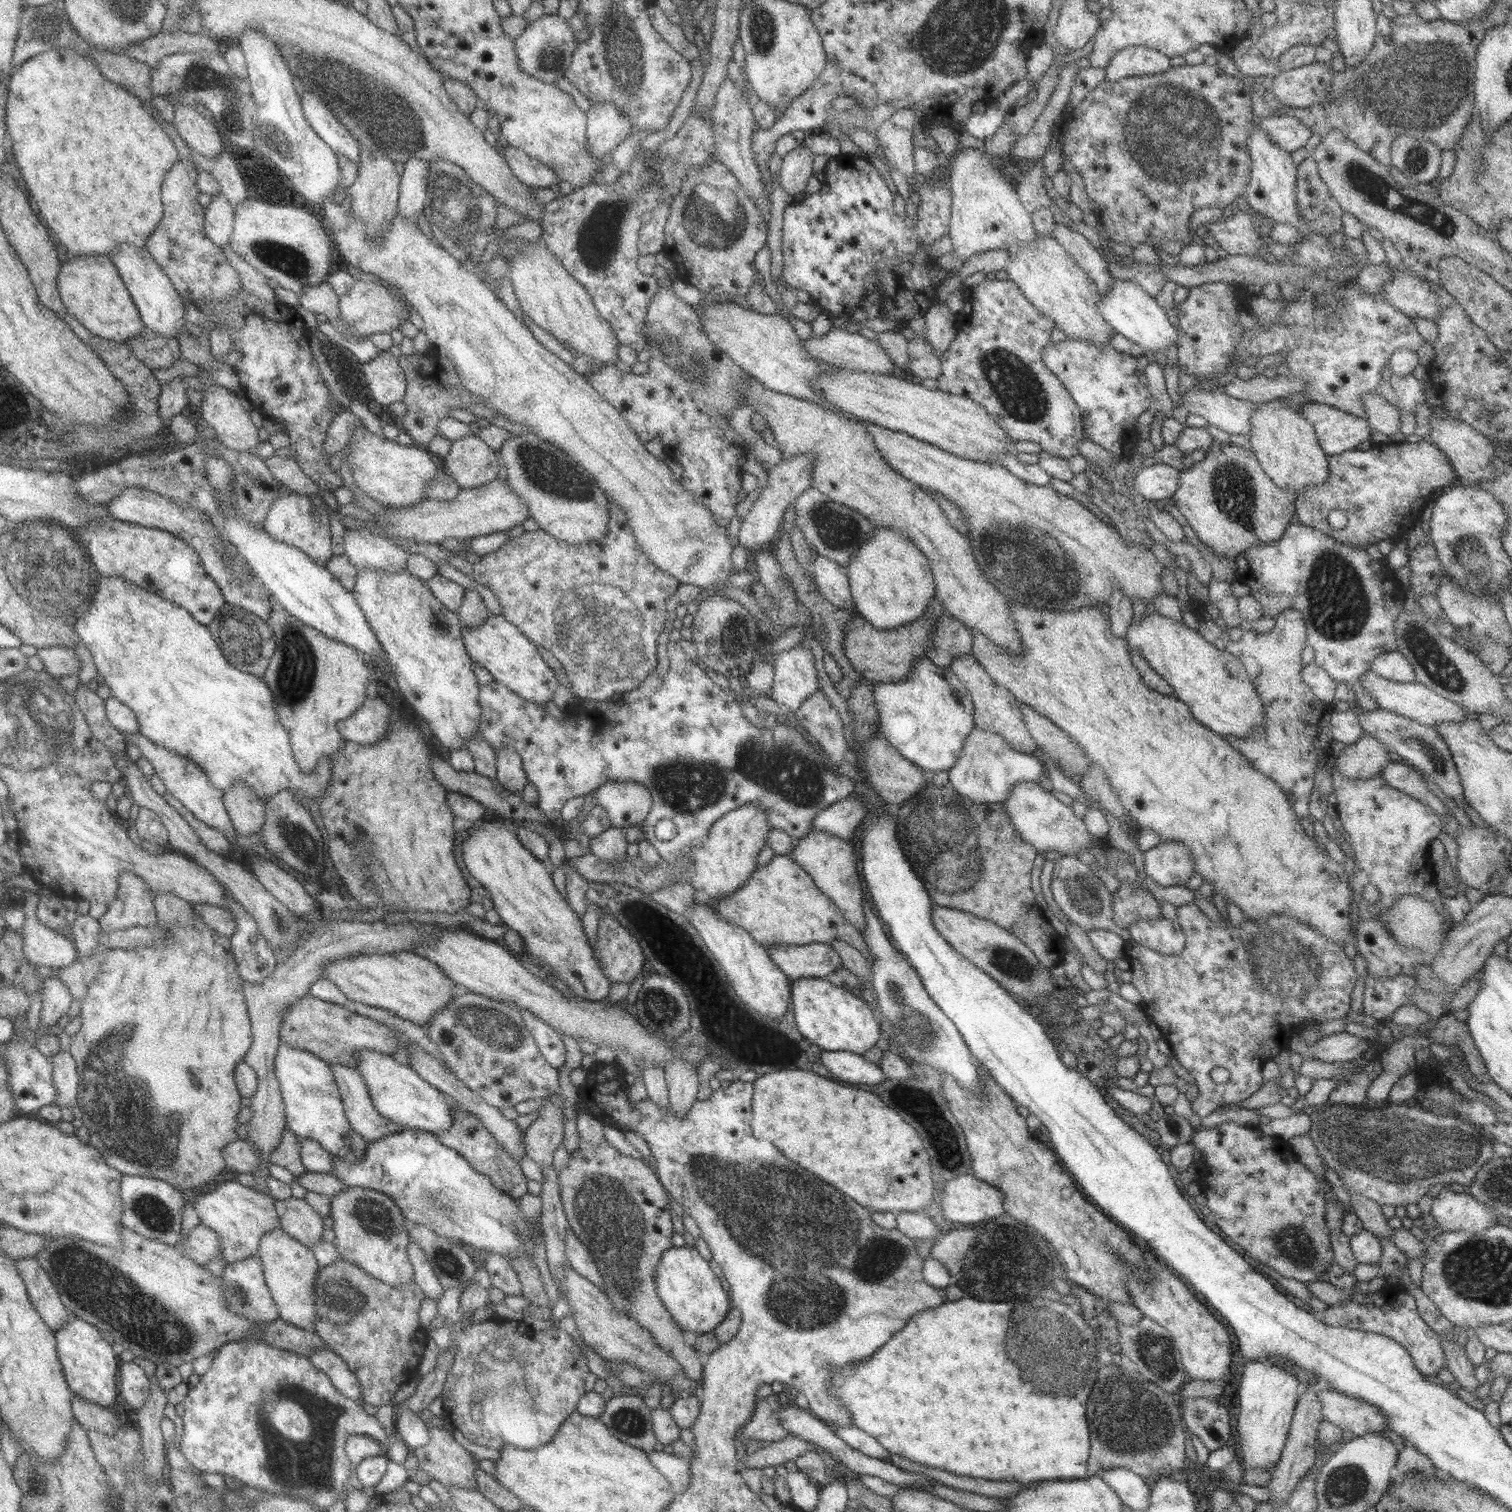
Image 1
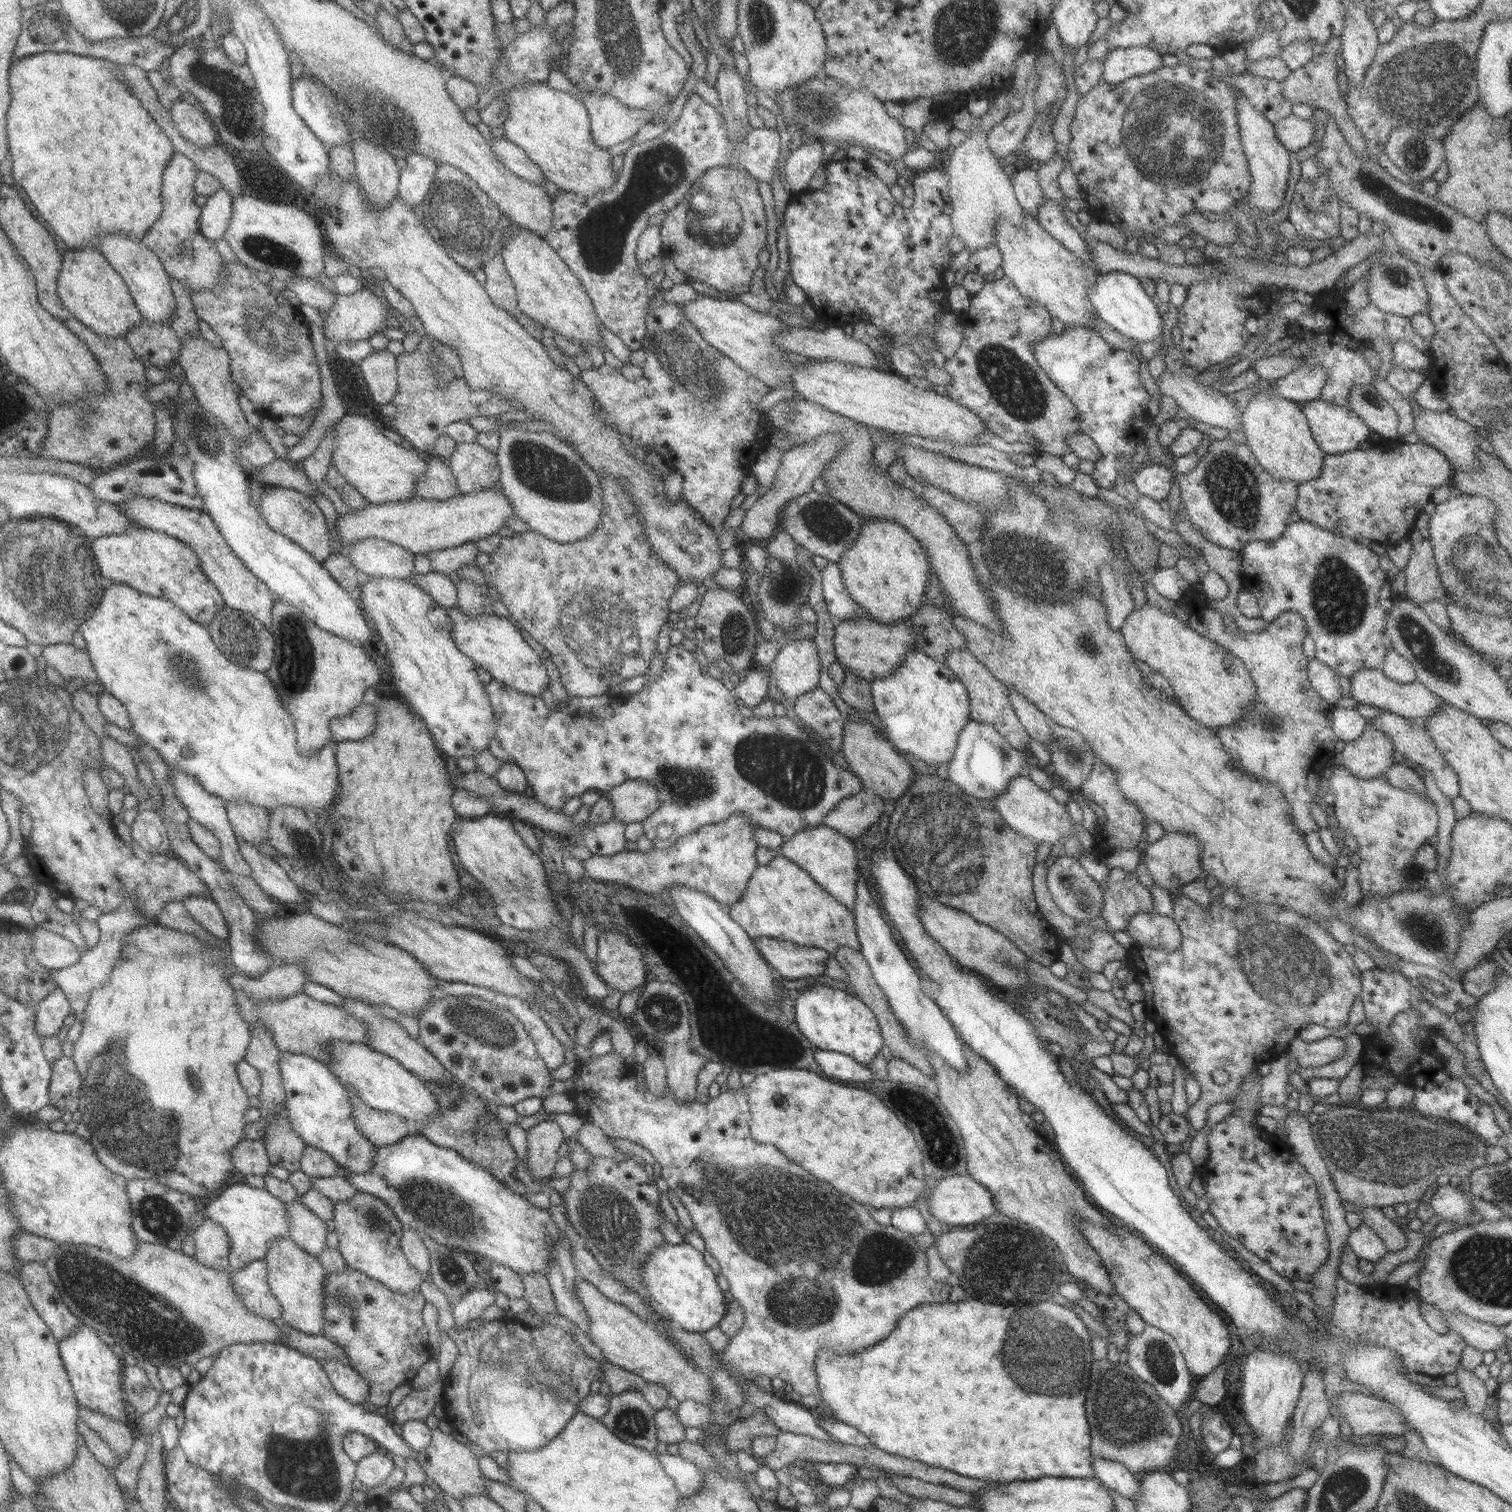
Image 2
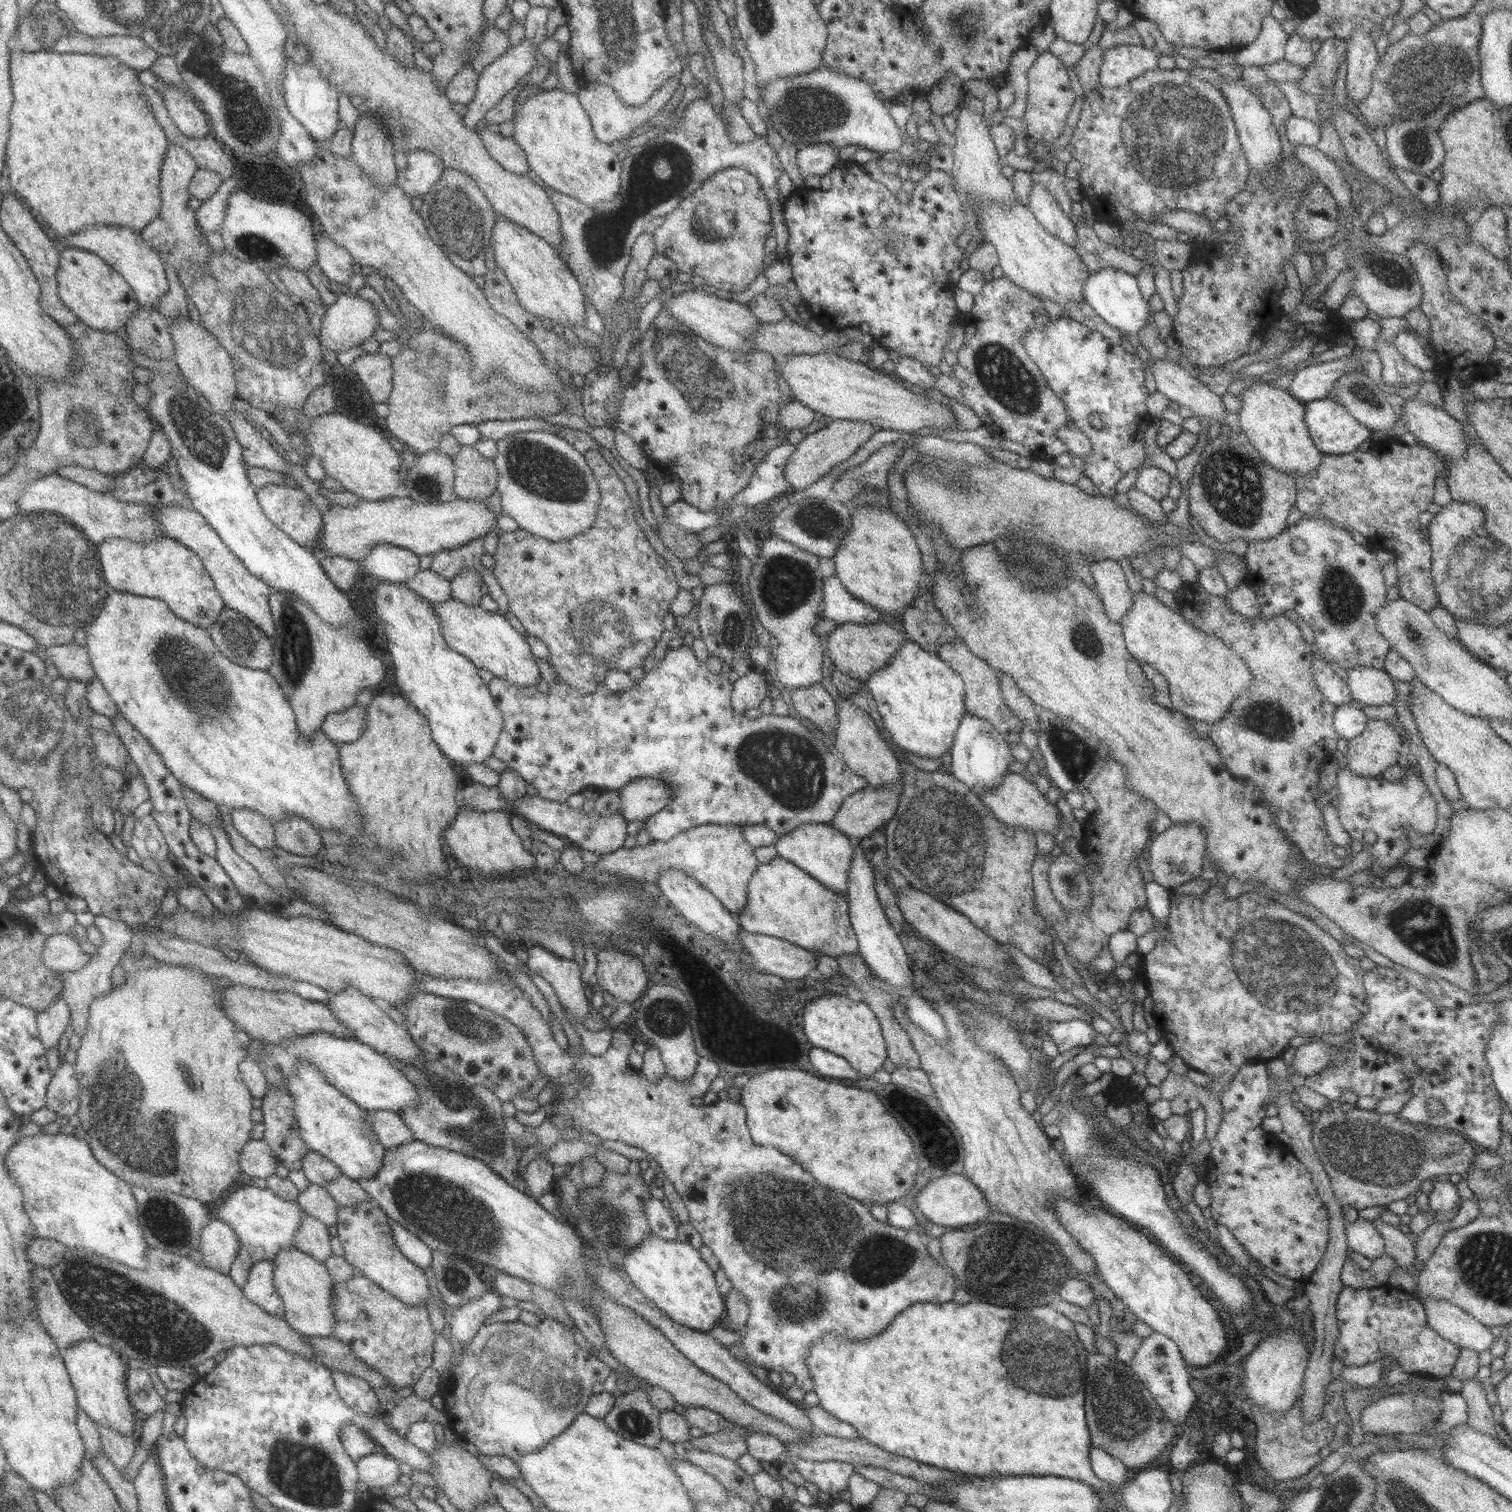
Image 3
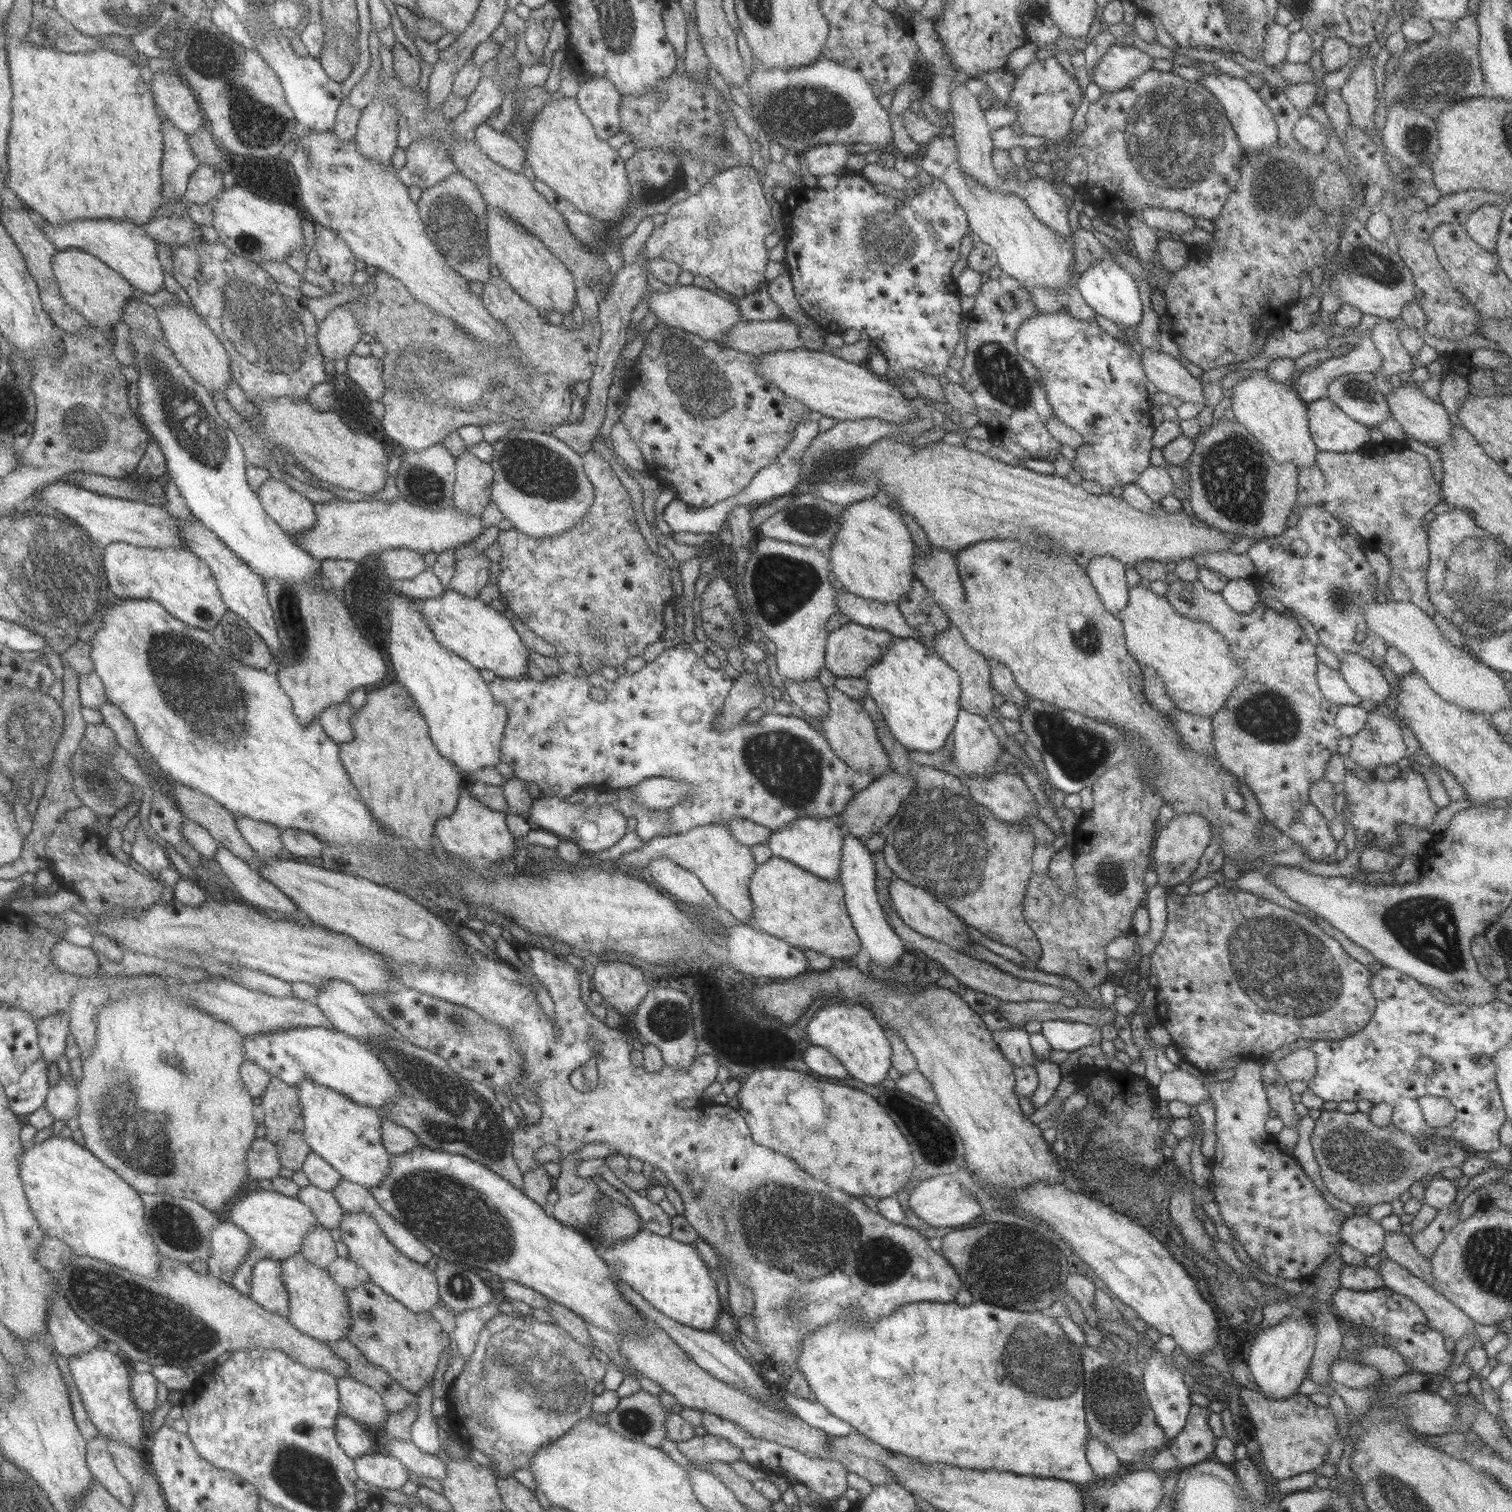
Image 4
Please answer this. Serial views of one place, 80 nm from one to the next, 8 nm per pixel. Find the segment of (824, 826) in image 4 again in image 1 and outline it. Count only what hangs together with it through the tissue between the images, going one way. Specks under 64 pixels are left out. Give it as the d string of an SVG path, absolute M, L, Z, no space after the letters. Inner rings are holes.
M813 830L798 839L792 847L789 858L804 869L816 886L836 904L848 923L865 931L866 921L863 911L864 892L858 874L858 860L850 840L843 839L825 830Z

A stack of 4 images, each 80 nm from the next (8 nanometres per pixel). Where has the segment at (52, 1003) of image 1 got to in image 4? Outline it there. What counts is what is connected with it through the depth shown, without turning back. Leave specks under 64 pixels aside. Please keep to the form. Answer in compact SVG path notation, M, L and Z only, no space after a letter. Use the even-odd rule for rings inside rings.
M61 1012L61 1014L55 1014L46 1020L39 1021L42 1050L50 1064L60 1062L60 1058L66 1054L68 1038L70 1034L73 1034L71 1022L70 1012Z

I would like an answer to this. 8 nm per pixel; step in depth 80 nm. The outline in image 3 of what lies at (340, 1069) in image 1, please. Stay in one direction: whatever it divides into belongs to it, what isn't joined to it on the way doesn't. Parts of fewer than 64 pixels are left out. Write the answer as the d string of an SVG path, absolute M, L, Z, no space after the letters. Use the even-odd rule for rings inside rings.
M367 1111L367 1121L386 1150L408 1144L415 1139L411 1128L406 1126L396 1111Z

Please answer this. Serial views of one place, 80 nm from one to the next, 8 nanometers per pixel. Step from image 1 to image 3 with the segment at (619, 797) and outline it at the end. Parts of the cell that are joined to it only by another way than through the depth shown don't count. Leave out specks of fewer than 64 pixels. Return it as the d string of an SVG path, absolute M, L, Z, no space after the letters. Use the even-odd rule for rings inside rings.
M641 777L620 789L620 814L629 822L644 821L670 804L671 790L662 780Z

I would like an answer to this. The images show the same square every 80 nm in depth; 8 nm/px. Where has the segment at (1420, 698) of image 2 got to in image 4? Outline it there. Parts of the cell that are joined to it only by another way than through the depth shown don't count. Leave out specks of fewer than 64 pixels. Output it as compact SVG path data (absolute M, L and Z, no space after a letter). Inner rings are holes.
M1346 653L1339 662L1339 673L1358 696L1379 704L1385 701L1390 694L1390 684L1379 666L1358 653Z

